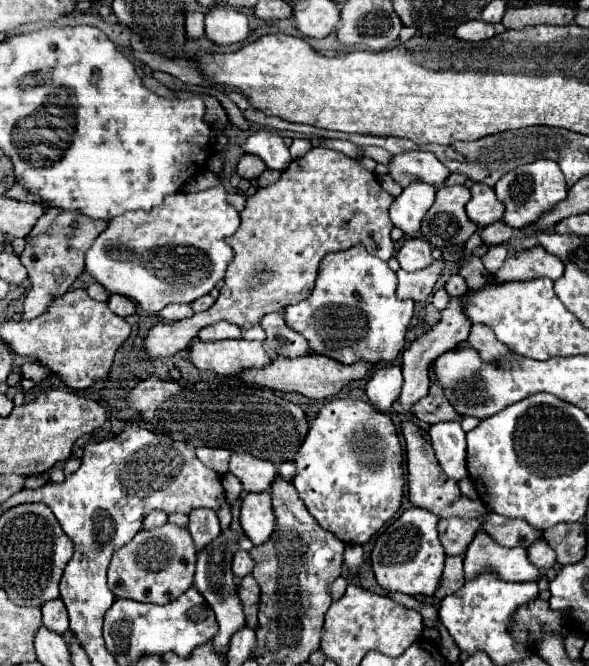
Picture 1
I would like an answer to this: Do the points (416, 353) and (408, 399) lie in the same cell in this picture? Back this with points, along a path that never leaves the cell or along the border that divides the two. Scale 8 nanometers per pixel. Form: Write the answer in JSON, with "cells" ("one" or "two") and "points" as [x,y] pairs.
{"cells":"one","points":[[410,376]]}

